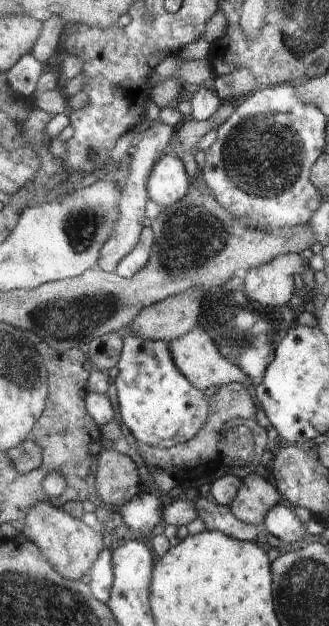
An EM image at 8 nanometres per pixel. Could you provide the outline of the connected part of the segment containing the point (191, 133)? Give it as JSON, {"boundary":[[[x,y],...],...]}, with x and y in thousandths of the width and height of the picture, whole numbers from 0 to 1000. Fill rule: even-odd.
{"boundary":[[[714,163],[678,166],[675,173],[641,185],[629,193],[605,193],[596,188],[565,188],[544,200],[544,208],[520,227],[520,233],[535,246],[565,260],[584,288],[599,286],[614,278],[614,270],[602,265],[602,236],[614,217],[632,211],[660,209],[705,185],[717,173]]]}

